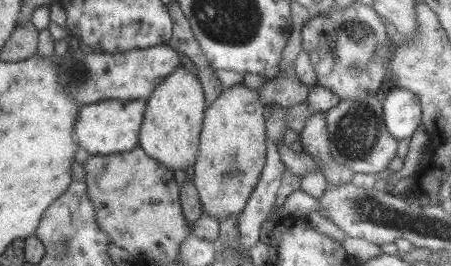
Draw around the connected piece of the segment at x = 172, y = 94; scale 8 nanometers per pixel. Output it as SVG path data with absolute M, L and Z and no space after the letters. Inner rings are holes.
M183 66L165 78L147 99L147 107L139 136L139 147L173 172L194 165L200 152L200 135L208 104L200 79Z

